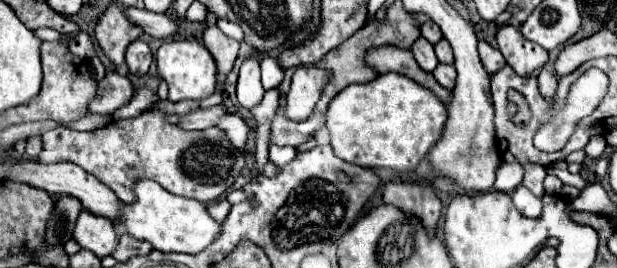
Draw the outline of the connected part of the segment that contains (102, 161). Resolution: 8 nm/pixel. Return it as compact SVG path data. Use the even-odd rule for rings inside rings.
M146 110L130 120L114 120L108 126L92 132L74 132L56 128L42 136L44 150L38 156L42 164L74 162L88 174L94 174L102 184L110 186L122 202L128 202L134 180L150 178L164 190L200 200L204 204L218 200L238 178L244 156L234 148L220 128L186 132L170 124L158 110Z

